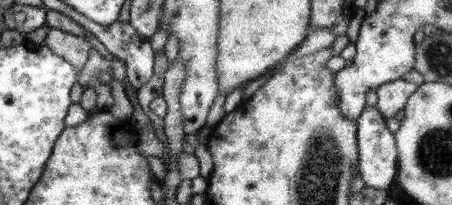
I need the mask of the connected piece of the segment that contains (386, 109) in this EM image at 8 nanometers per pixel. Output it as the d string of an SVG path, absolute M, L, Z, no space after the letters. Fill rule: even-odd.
M403 79L383 84L376 89L376 108L386 119L393 118L398 111L405 107L409 96L419 87L417 83Z

